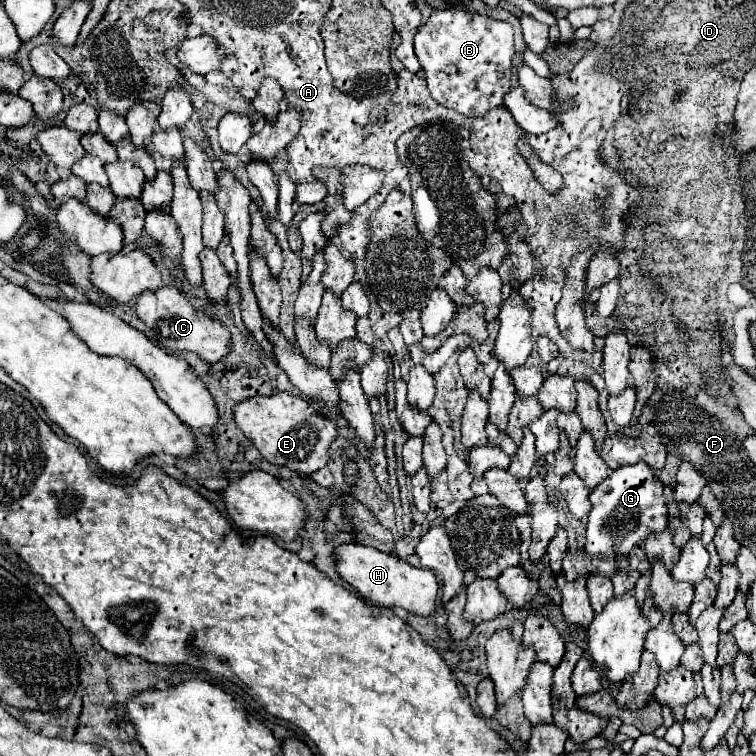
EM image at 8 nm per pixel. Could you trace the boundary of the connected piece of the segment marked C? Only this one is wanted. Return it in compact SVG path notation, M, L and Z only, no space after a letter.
M175 287L141 293L135 303L135 313L149 329L153 329L157 343L167 351L191 351L207 363L215 363L229 353L229 331L219 321L211 321L197 311Z

